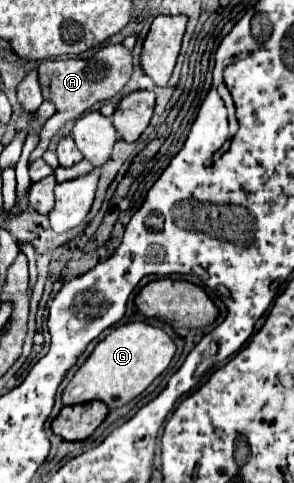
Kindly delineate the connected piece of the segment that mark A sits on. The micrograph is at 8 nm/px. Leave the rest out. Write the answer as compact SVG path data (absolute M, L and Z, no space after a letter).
M108 44L94 58L88 58L88 60L68 58L68 60L44 60L44 62L40 62L40 66L38 66L40 90L42 90L44 100L52 102L56 106L56 112L42 126L40 142L34 148L34 152L30 154L28 164L42 158L42 154L48 150L48 144L54 138L54 134L58 134L66 122L76 120L80 114L90 110L94 104L116 96L124 88L124 84L128 82L130 74L132 74L132 54L122 44Z

